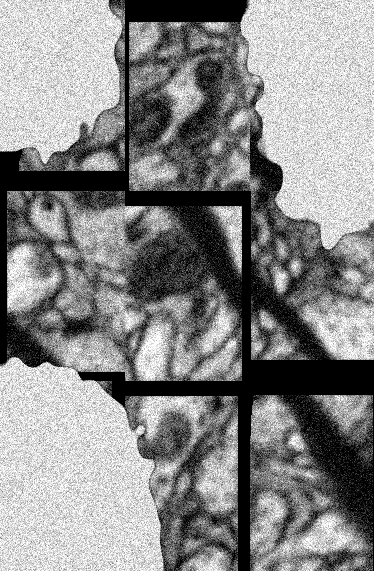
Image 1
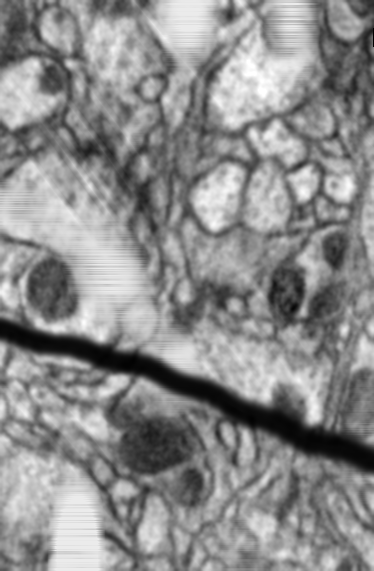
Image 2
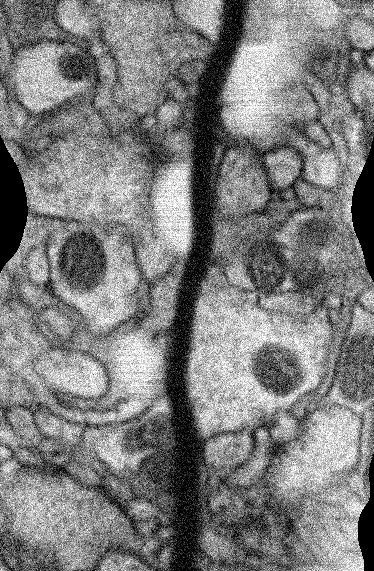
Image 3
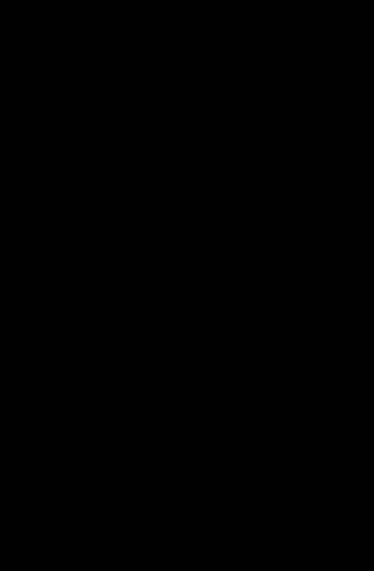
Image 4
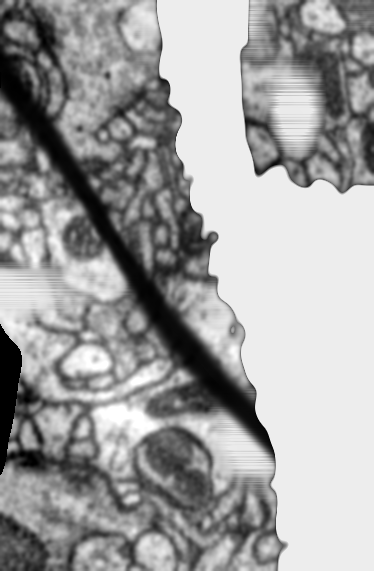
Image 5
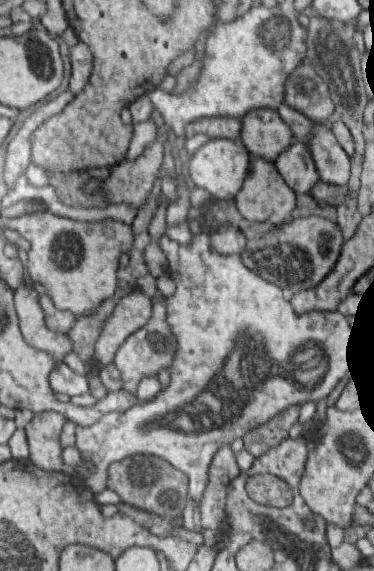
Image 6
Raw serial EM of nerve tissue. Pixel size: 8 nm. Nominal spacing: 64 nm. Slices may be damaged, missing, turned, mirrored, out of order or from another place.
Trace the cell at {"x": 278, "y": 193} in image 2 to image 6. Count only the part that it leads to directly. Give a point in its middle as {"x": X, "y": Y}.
{"x": 264, "y": 199}

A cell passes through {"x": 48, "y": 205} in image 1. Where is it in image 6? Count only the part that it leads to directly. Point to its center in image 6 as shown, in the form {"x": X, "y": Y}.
{"x": 35, "y": 8}

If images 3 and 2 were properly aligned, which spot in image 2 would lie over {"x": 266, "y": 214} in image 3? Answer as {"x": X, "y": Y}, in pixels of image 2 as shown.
{"x": 287, "y": 235}

